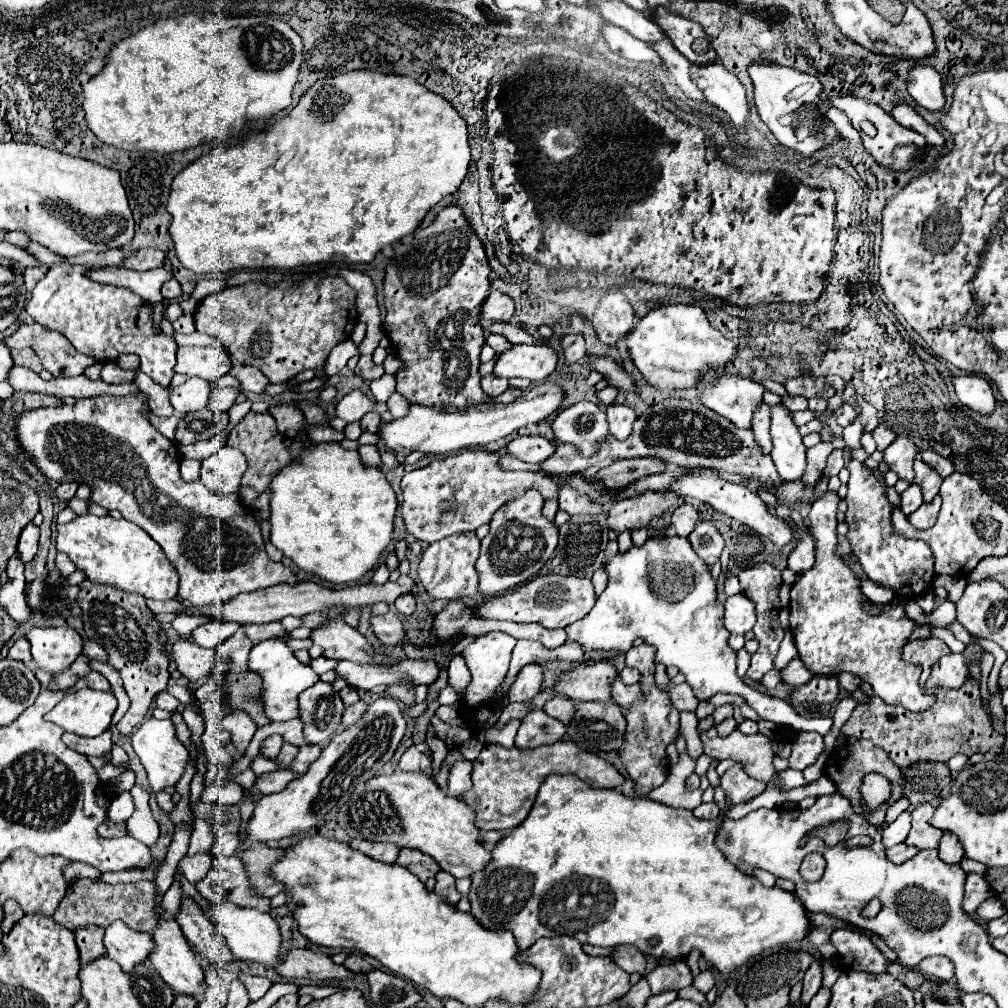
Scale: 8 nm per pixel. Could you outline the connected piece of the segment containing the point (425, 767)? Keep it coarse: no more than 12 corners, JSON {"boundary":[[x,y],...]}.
{"boundary":[[427,742],[413,744],[401,756],[401,770],[431,770]]}

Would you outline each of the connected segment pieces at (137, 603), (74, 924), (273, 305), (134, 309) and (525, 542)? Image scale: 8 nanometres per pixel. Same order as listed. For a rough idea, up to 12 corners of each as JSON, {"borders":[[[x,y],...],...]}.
{"borders":[[[81,582],[85,636],[105,648],[131,736],[167,688],[165,634],[145,598]],[[75,880],[53,914],[77,930],[151,932],[155,884]],[[319,272],[201,300],[199,332],[273,384],[357,322],[355,290]],[[55,264],[27,314],[99,362],[169,386],[175,340],[129,288]],[[535,490],[491,518],[477,560],[481,594],[535,576],[559,530]]]}

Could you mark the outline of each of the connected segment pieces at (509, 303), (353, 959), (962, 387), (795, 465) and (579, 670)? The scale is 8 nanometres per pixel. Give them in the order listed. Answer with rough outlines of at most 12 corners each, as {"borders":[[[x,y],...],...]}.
{"borders":[[[491,292],[481,316],[491,322],[509,322],[515,302]],[[347,956],[345,968],[351,972],[371,970],[363,956]],[[953,378],[963,406],[989,414],[997,400],[985,378]],[[771,406],[771,458],[783,480],[805,472],[791,412]],[[609,662],[577,666],[555,692],[575,702],[611,700],[617,672]]]}

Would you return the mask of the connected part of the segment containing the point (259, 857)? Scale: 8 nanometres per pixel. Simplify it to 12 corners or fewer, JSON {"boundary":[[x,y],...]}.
{"boundary":[[264,843],[237,848],[249,884],[259,896],[273,898],[283,884],[269,876],[281,848]]}

